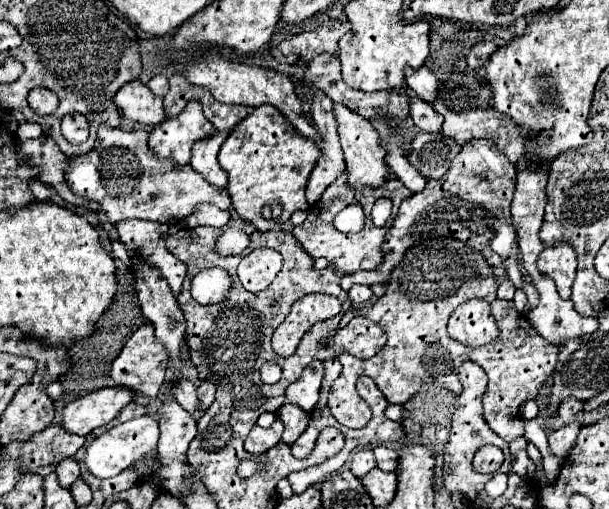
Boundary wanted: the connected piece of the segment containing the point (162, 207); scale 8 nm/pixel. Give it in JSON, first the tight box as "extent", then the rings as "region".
{"extent":[64,125,230,225],"region":[[[100,125],[94,149],[84,155],[68,157],[64,177],[72,193],[96,201],[112,225],[124,219],[148,219],[176,225],[202,203],[214,203],[220,209],[230,207],[228,193],[212,189],[190,165],[176,169],[170,161],[158,159],[148,147],[148,133],[142,129],[122,131],[118,127]]]}

